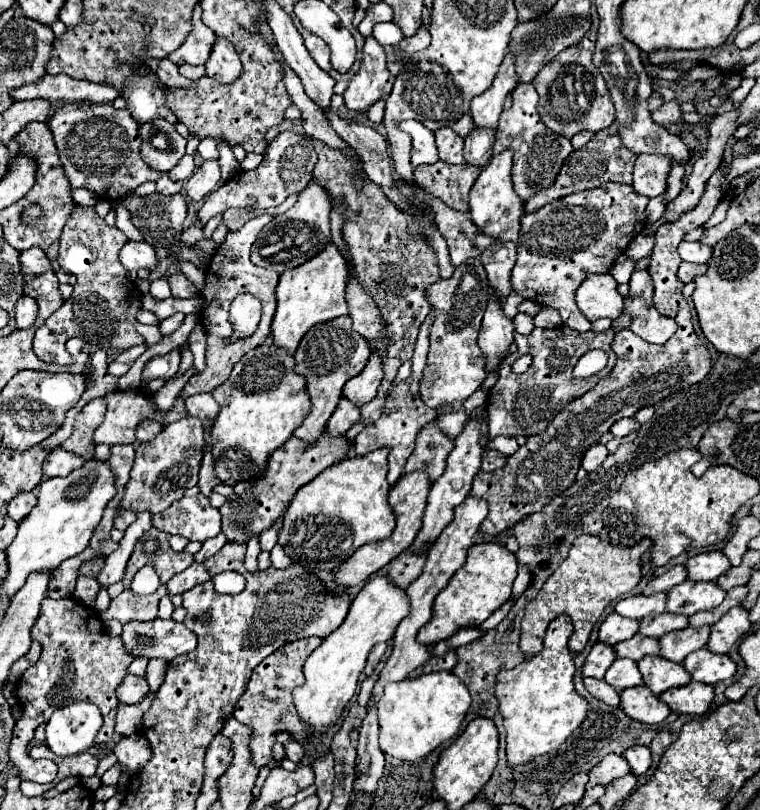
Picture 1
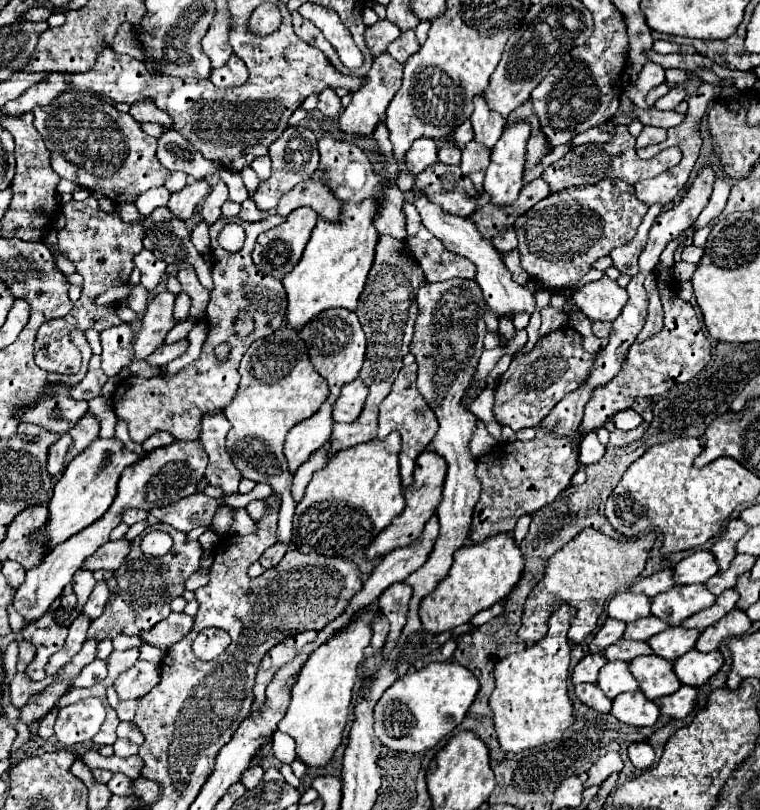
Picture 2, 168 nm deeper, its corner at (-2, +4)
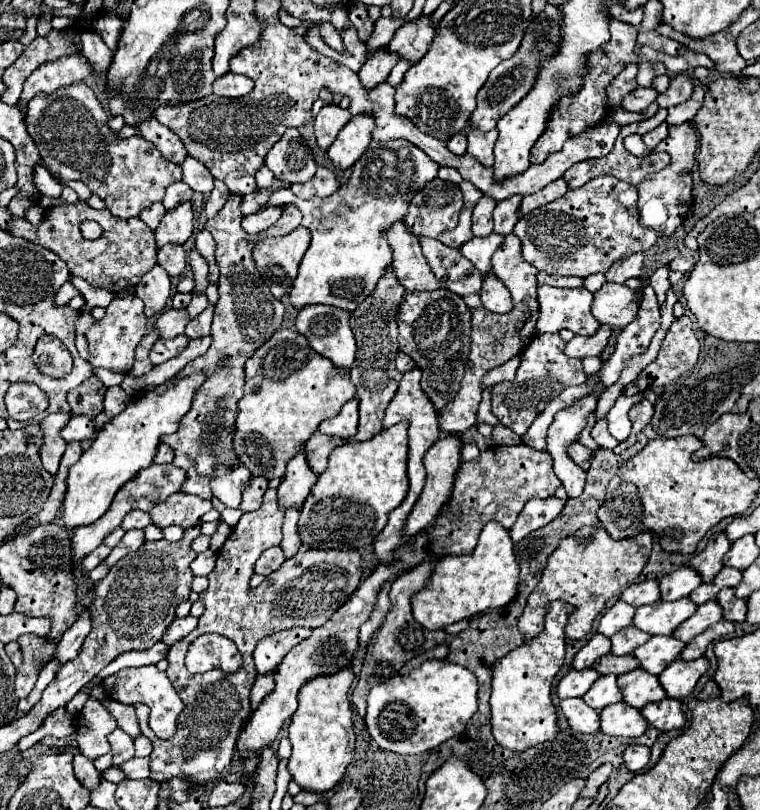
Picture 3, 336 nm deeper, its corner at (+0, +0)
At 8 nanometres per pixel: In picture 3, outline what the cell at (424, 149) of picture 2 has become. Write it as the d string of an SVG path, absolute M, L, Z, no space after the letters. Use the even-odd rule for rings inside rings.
M372 140L366 152L356 160L348 182L332 196L312 200L296 198L294 204L304 216L302 226L310 230L312 240L290 292L292 306L326 304L326 298L330 298L328 304L352 310L372 294L376 282L392 264L392 250L384 232L404 218L412 196L434 180L436 174L438 164L412 142L390 140L382 144Z

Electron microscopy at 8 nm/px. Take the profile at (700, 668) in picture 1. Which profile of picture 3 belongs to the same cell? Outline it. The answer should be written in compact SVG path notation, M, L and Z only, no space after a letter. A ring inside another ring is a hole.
M698 658L698 660L692 660L692 662L684 662L684 660L674 660L660 676L660 686L664 688L666 696L670 698L686 698L698 678L708 670L708 660L706 658Z

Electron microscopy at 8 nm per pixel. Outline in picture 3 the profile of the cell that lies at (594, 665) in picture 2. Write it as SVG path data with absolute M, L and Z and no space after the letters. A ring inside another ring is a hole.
M584 668L584 670L570 670L560 682L558 682L558 688L556 688L556 694L560 700L564 698L580 698L584 696L590 686L594 684L594 680L598 678L600 674L596 674L594 668Z

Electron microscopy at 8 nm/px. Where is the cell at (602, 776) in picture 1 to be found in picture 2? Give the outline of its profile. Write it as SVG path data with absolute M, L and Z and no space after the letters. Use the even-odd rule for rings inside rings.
M610 752L610 754L602 756L602 758L588 770L586 786L594 786L594 784L600 786L610 774L614 774L614 772L622 772L622 768L624 768L624 762L622 762L620 754Z

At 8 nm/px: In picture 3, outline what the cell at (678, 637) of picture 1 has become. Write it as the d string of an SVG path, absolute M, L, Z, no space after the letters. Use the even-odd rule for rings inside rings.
M652 636L646 644L638 646L632 654L634 658L638 658L642 670L658 676L670 662L678 658L684 646L686 646L684 642L672 636Z

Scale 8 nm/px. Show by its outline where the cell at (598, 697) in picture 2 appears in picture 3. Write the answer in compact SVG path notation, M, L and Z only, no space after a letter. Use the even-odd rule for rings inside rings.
M582 698L562 700L560 708L574 732L578 732L578 734L596 734L598 732L598 726L600 726L598 712L592 710L590 706L586 706L586 702L582 702Z

